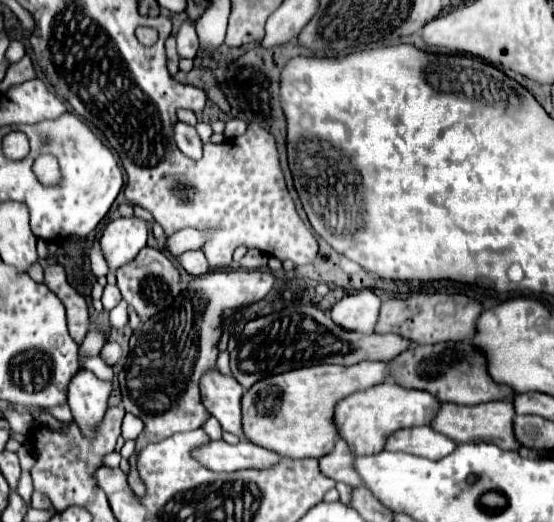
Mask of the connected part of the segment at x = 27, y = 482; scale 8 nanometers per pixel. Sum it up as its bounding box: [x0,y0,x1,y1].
[16,471,33,503]

